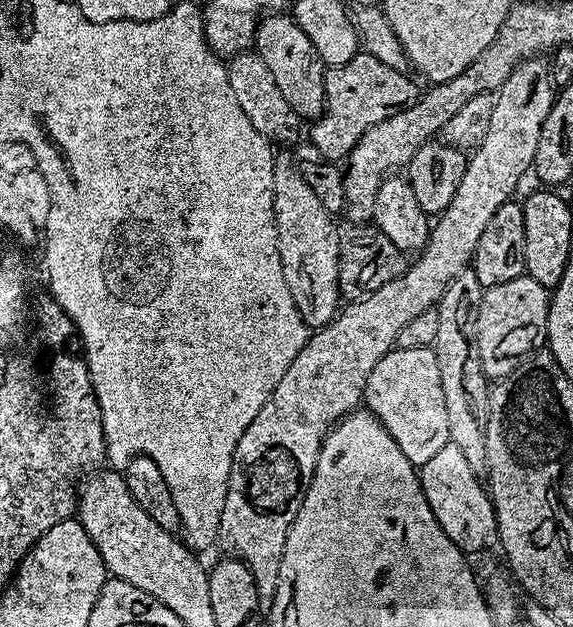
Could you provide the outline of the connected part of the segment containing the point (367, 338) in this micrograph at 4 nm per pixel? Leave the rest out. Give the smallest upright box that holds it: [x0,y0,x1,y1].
[217,55,556,606]

